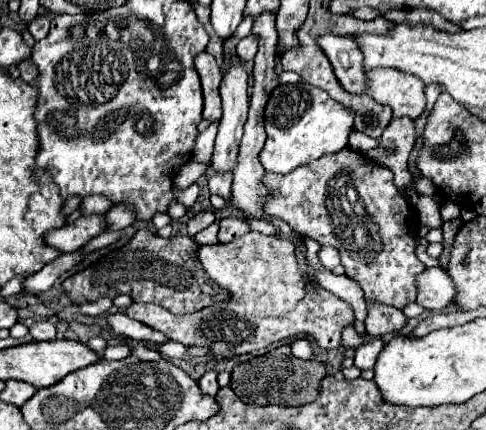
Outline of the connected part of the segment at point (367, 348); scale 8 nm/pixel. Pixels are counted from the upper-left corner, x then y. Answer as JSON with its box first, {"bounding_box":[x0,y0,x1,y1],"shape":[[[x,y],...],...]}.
{"bounding_box":[355,338,387,370],"shape":[[[373,338],[373,340],[367,342],[365,346],[357,348],[357,350],[355,350],[355,364],[357,364],[361,370],[373,368],[375,362],[377,362],[377,356],[379,356],[379,352],[381,352],[383,346],[387,346],[385,340],[381,340],[381,338]]]}

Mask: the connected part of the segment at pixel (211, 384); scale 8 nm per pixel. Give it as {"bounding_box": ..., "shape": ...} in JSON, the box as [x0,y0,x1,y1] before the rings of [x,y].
{"bounding_box":[199,370,219,396],"shape":[[[207,370],[199,380],[199,388],[207,394],[207,396],[215,396],[219,392],[219,384],[217,384],[217,372],[215,370]]]}

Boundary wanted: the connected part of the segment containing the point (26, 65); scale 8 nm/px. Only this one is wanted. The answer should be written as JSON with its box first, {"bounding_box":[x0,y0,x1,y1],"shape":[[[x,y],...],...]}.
{"bounding_box":[17,60,39,84],"shape":[[[25,60],[25,62],[19,64],[17,68],[19,68],[19,72],[21,72],[21,78],[23,78],[27,84],[35,84],[35,80],[37,80],[37,76],[39,76],[39,70],[37,70],[37,66],[35,66],[31,60]]]}

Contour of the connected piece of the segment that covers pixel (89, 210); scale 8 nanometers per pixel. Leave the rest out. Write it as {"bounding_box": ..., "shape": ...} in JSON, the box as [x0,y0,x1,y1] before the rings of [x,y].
{"bounding_box":[80,195,112,216],"shape":[[[102,195],[88,196],[88,207],[80,205],[81,215],[87,216],[89,214],[103,214],[110,210],[112,202]]]}

